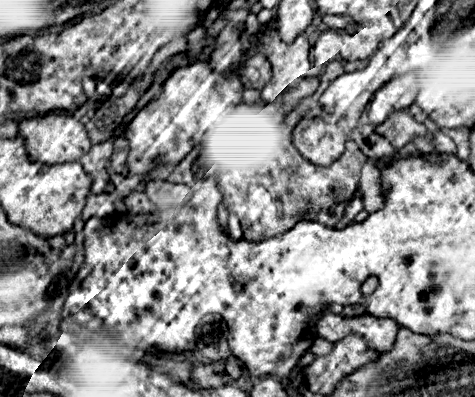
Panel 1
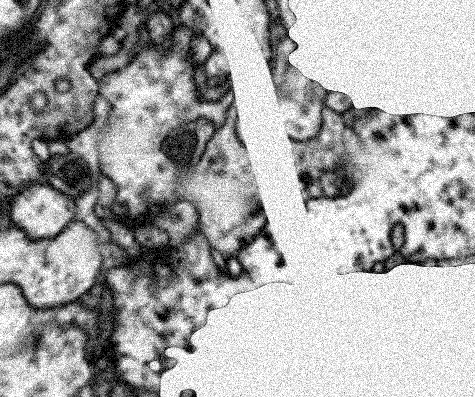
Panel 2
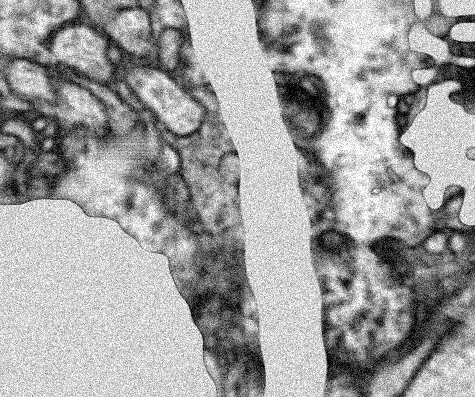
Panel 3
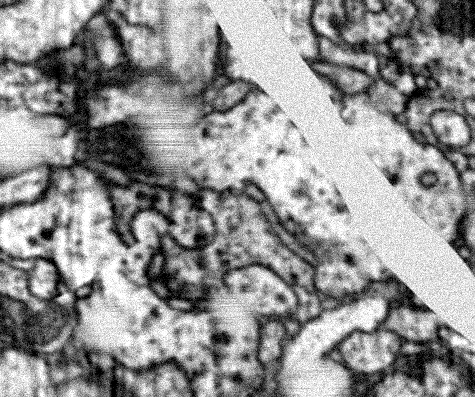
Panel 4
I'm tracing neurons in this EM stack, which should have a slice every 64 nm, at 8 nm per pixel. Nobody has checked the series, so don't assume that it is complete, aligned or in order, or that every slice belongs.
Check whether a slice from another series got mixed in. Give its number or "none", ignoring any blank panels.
none

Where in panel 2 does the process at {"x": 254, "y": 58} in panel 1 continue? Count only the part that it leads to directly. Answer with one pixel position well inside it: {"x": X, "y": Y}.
{"x": 200, "y": 47}

